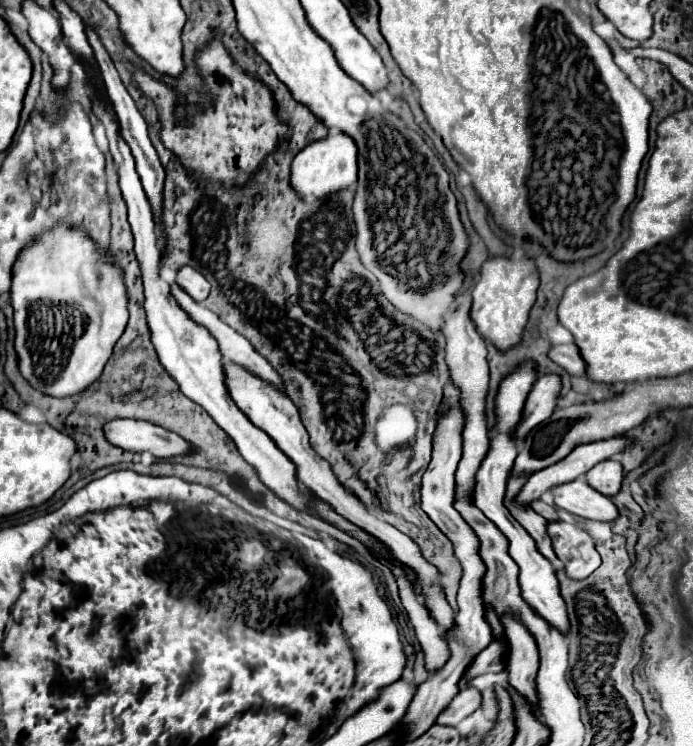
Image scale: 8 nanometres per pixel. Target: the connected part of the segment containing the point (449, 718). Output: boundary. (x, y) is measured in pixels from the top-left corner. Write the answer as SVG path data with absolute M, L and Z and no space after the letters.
M466 686L440 712L440 716L436 718L436 722L444 724L444 726L458 726L458 722L462 722L466 716L470 716L476 708L480 708L480 704L482 704L480 690L476 686Z

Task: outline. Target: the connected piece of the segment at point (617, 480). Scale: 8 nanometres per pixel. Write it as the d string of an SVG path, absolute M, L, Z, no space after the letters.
M604 460L600 464L596 464L592 470L586 472L588 484L602 492L604 496L614 496L620 490L624 472L622 472L622 464L618 460Z

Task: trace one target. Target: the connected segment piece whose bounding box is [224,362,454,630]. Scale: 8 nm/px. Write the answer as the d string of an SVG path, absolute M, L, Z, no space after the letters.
M226 362L224 364L224 372L226 372L226 386L232 394L232 400L236 402L236 406L250 418L250 422L254 426L258 426L260 430L264 430L274 442L276 446L288 456L292 458L292 462L296 464L296 474L300 478L300 482L312 490L316 496L320 496L324 502L328 502L338 514L342 514L346 520L350 520L352 524L360 526L362 530L366 530L368 534L376 536L378 540L382 540L390 550L392 550L392 556L396 560L400 560L402 564L410 566L412 570L416 570L418 578L420 578L420 584L422 584L422 594L426 596L426 608L430 610L430 614L434 616L436 624L440 624L444 630L452 628L454 624L454 614L452 614L452 608L448 606L446 598L444 598L444 592L442 592L442 586L438 582L438 570L426 562L420 554L420 548L416 546L416 542L412 538L408 538L406 534L402 534L398 528L378 520L376 516L372 516L360 500L354 498L354 494L348 494L348 490L344 486L340 486L340 482L336 480L334 472L332 472L332 466L328 466L328 462L324 462L324 458L320 458L312 446L310 446L310 438L308 438L308 432L300 420L300 414L298 414L298 408L292 404L290 398L286 398L284 394L276 392L272 386L268 386L264 380L256 378L254 374L250 374L246 368L238 366L238 364L232 364L232 362Z

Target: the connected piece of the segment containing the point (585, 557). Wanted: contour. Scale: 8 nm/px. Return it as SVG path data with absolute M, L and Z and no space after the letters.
M548 522L548 536L552 538L554 552L566 564L570 578L588 578L602 562L596 544L590 534L586 534L576 524L568 522Z

